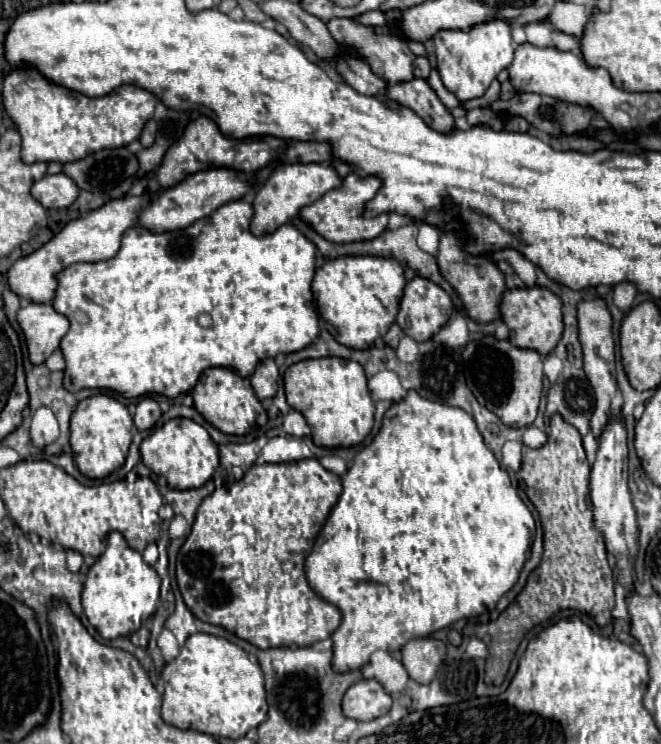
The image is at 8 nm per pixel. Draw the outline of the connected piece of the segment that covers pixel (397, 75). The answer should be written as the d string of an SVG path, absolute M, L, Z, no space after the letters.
M332 19L326 23L330 35L338 41L338 43L346 43L346 45L356 45L356 49L360 49L360 53L364 53L364 59L368 61L370 69L380 75L382 79L386 79L390 85L396 83L404 83L414 79L414 61L416 55L410 51L410 47L406 45L406 41L384 33L384 31L376 31L374 27L364 27L364 25L356 25L350 19Z

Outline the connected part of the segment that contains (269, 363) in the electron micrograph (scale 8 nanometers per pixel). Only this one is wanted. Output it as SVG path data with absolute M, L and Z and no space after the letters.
M264 359L258 363L254 375L250 377L252 381L252 387L256 389L256 395L260 399L266 399L266 397L274 397L276 395L276 389L278 389L278 367L274 363L274 359Z

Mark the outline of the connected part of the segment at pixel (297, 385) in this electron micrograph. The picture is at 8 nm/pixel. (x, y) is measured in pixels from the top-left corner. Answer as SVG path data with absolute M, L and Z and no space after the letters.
M342 357L306 359L286 369L284 387L288 405L304 413L316 445L330 449L354 447L370 435L374 423L374 401L370 399L366 375L360 363Z

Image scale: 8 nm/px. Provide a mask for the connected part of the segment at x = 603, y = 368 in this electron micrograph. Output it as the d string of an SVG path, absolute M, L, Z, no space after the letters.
M596 297L590 301L580 301L578 305L578 335L584 353L584 371L596 393L596 409L592 415L592 431L600 435L602 427L610 419L610 401L616 391L616 365L614 365L614 337L612 337L612 315L606 307L606 301Z

